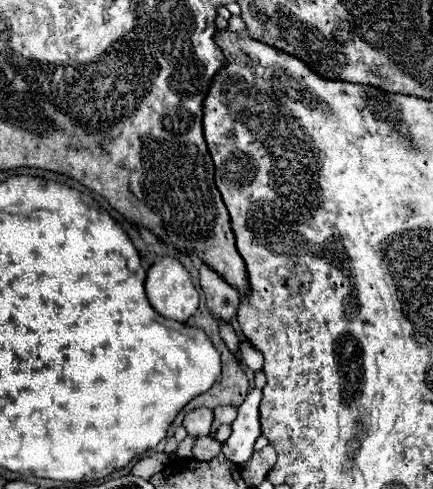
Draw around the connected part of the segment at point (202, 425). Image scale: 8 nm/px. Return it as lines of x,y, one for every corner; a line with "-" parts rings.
208,407
194,409
194,411
188,413
186,419
184,419
184,427
188,429
188,433
190,433
192,437
210,435
212,423
214,423
214,411
208,409

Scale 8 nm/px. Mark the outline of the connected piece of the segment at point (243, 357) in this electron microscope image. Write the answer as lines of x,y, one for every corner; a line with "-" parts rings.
240,341
238,357
246,367
262,367
262,363
264,363
262,353
250,341

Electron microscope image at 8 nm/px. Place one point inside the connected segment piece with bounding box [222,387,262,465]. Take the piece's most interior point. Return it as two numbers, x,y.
246,429

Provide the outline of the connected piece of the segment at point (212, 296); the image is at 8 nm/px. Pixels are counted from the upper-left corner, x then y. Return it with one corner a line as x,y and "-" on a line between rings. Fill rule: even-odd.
202,263
202,267
200,267
200,285
206,293
208,309
218,319
230,321
236,315
236,305
238,305
240,293
206,263

